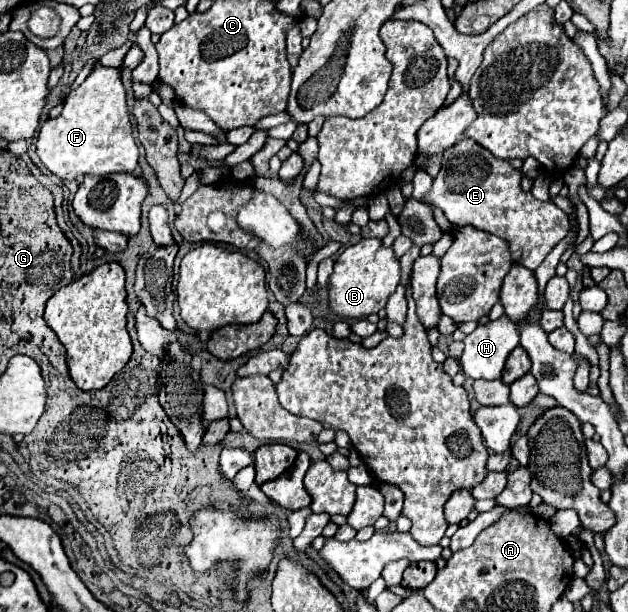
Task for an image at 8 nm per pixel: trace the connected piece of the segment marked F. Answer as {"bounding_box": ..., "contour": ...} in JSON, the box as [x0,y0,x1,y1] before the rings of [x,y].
{"bounding_box":[37,66,137,180],"contour":[[[97,66],[79,88],[69,90],[63,100],[63,112],[57,118],[49,118],[39,130],[37,156],[61,180],[75,180],[85,174],[137,172],[137,144],[119,68]]]}

